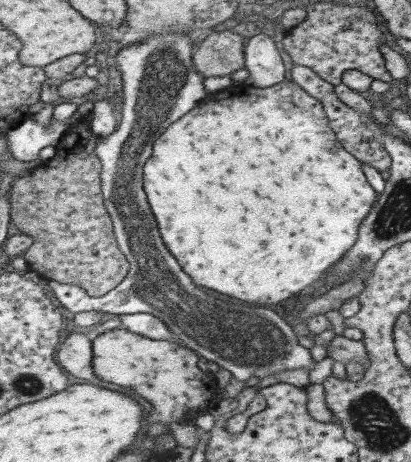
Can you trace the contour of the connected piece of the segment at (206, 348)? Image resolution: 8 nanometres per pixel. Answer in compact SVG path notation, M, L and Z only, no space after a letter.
M165 32L165 34L152 35L143 42L133 42L126 49L121 49L116 54L116 66L122 74L123 108L121 112L120 126L111 136L98 139L97 154L103 164L103 195L107 209L111 214L119 247L131 263L131 272L120 285L104 297L94 297L87 293L81 286L62 284L59 281L49 282L56 291L56 296L65 306L68 315L92 310L109 314L138 314L147 312L161 318L168 328L176 335L177 340L182 340L185 346L197 351L204 362L213 368L228 370L238 381L250 380L252 376L262 379L266 376L294 370L294 368L314 368L310 349L304 348L298 342L299 336L292 325L288 325L279 309L272 306L254 308L254 306L242 306L228 300L214 298L212 294L202 292L188 273L179 264L178 260L170 254L166 248L158 222L154 218L154 212L150 210L146 192L144 192L144 164L152 156L154 142L182 116L186 116L192 108L198 106L202 98L210 98L204 79L195 67L194 54L192 52L197 45L192 46L192 38L187 32Z

